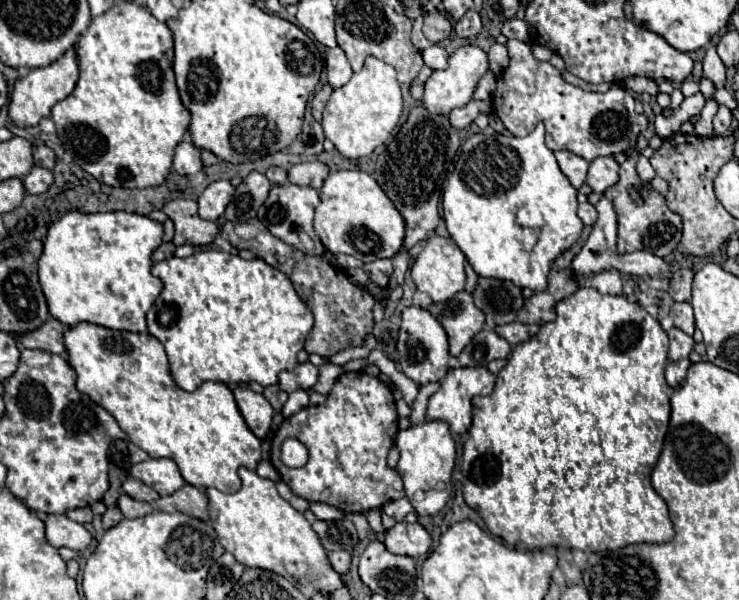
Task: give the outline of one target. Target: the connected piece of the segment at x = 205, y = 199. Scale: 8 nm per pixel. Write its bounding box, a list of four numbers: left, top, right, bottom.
[198,181,234,221]

